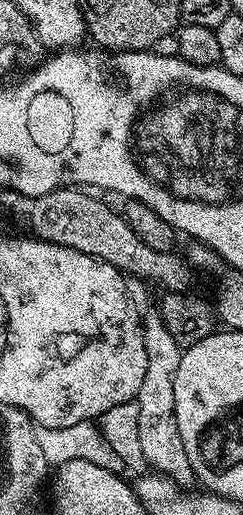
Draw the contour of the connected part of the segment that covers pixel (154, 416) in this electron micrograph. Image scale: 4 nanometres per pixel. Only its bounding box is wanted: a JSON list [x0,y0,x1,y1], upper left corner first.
[135,312,196,488]

